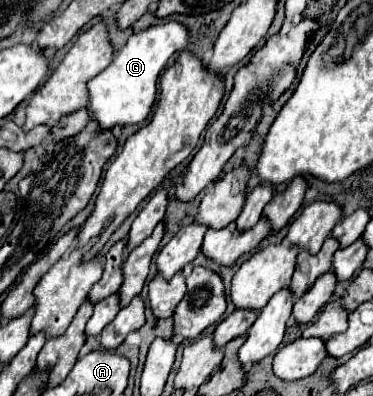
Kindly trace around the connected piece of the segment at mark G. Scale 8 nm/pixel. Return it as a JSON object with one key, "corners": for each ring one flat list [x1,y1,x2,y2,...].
{"corners":[[167,22,161,26,151,26,127,40,127,44,115,54,115,60,93,80,89,80,89,102,87,112,93,122,97,122,97,130,113,130,115,126,131,126,143,122,155,100,157,100,157,80,169,58,185,50,189,46,189,30,179,22]]}

